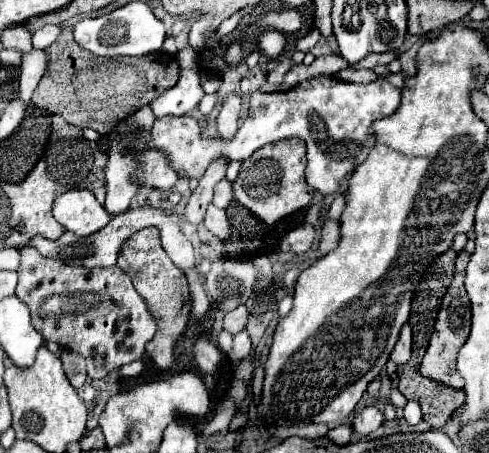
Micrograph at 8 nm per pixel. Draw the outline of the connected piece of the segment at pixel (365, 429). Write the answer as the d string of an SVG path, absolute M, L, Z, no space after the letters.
M365 407L361 413L355 415L353 419L353 429L357 437L367 437L371 435L371 431L379 429L383 423L383 413L377 407Z

